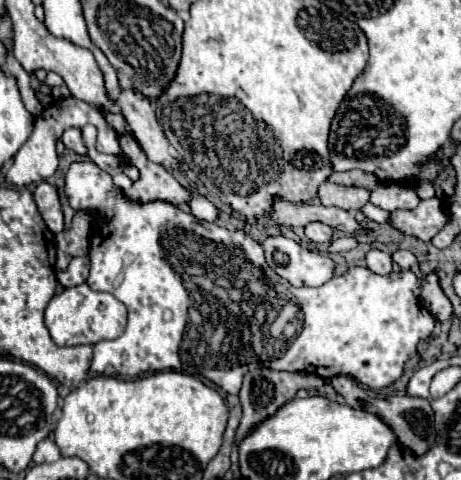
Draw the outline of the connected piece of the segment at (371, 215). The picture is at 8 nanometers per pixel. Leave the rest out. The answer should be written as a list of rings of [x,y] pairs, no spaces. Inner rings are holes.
[[[367,202],[367,204],[361,208],[361,212],[363,212],[369,220],[373,220],[373,222],[381,222],[381,224],[389,222],[389,212],[385,212],[385,210],[373,206],[371,202]]]

